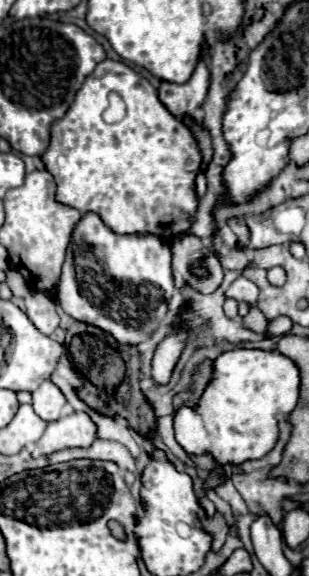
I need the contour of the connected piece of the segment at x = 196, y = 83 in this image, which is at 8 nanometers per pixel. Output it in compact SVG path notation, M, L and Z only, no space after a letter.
M202 55L188 83L176 85L176 83L162 81L158 95L160 101L170 109L170 113L192 115L194 109L200 107L202 101L206 99L208 87L210 87L210 67L206 63L206 55Z

